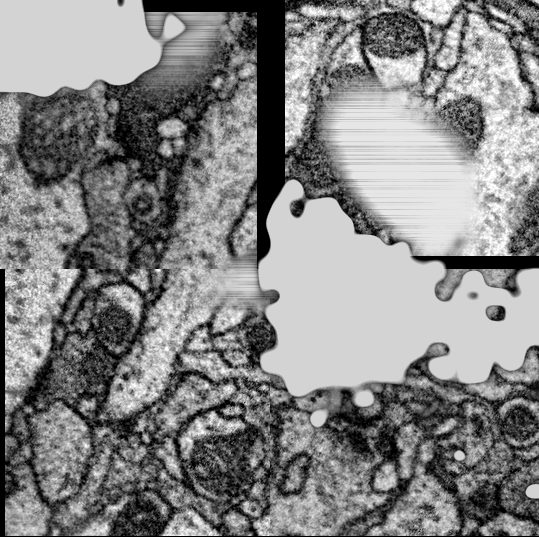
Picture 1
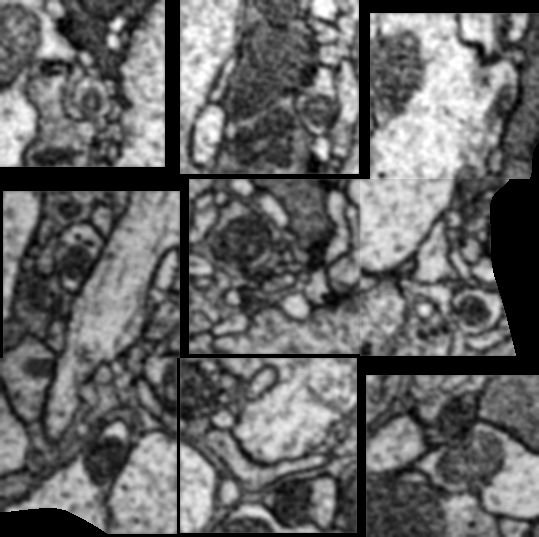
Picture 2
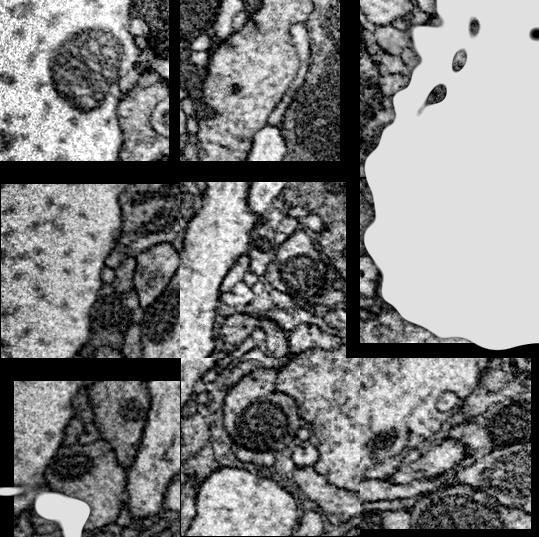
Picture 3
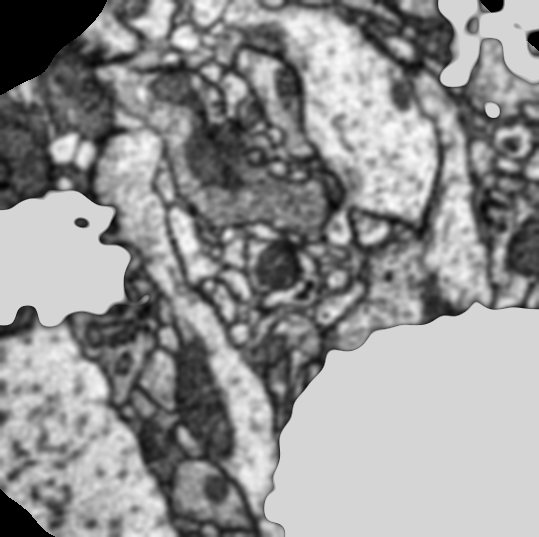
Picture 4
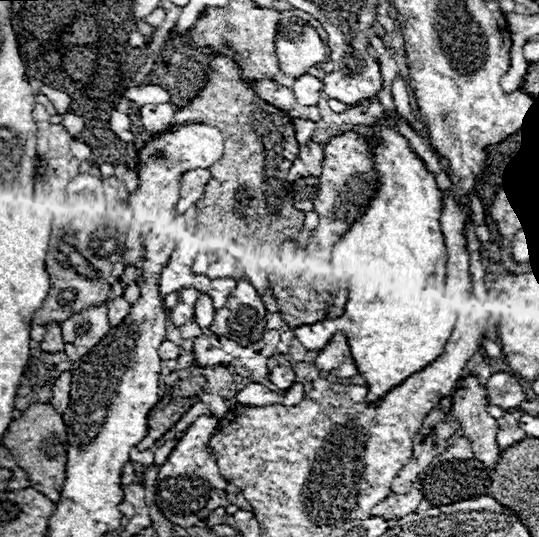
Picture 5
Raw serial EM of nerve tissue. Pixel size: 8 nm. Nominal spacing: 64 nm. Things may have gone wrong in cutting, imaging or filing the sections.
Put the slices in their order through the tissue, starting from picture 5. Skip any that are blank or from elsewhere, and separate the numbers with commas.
5, 4, 3, 2, 1

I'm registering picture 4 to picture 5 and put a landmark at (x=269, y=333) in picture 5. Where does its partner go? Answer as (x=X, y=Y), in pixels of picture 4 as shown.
(x=299, y=257)

